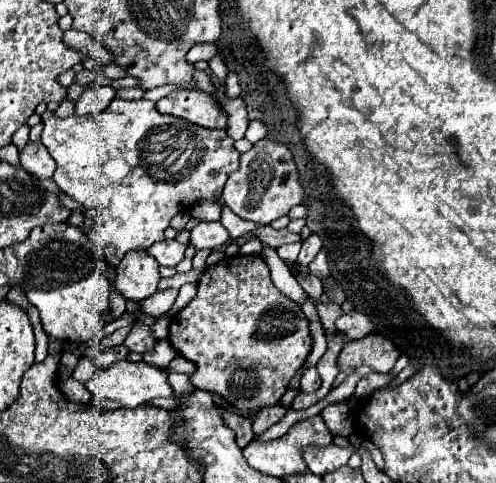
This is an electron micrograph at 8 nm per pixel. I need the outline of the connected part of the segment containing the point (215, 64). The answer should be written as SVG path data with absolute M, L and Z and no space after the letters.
M216 54L216 56L214 56L210 62L208 62L208 66L210 66L210 70L212 70L214 78L216 78L216 80L222 84L222 88L225 88L225 81L228 70L224 60L222 60L222 58Z

